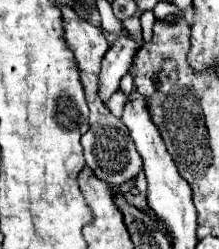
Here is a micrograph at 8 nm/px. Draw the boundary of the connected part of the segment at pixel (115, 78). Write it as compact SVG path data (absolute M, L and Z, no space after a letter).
M128 34L118 36L118 40L108 48L100 72L100 98L104 98L104 102L118 90L120 78L130 70L138 50L140 46Z

